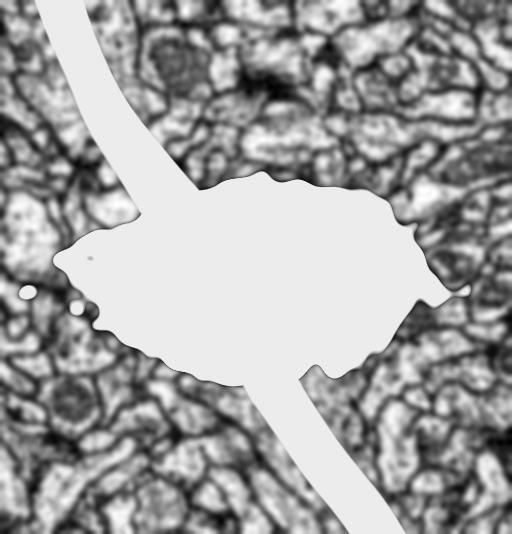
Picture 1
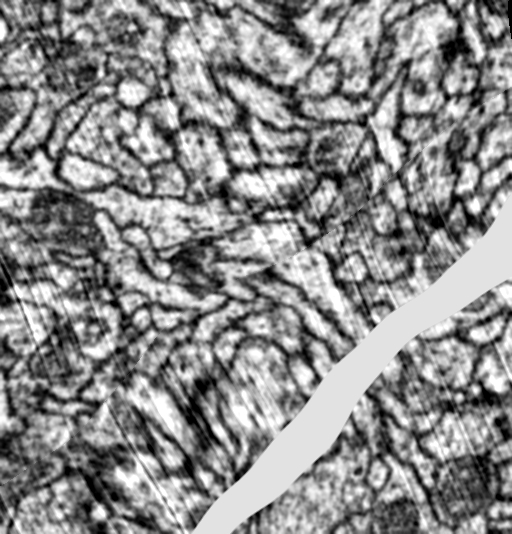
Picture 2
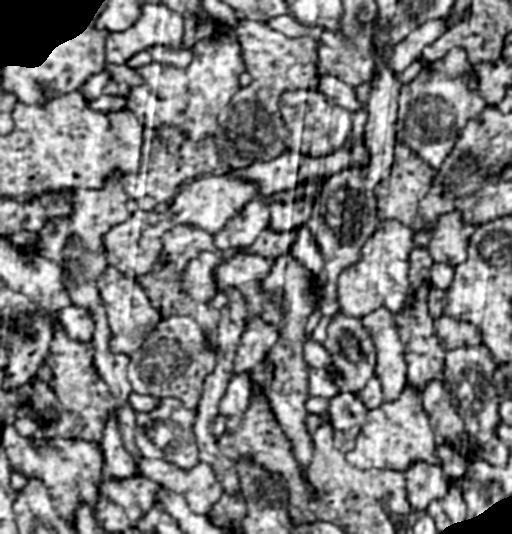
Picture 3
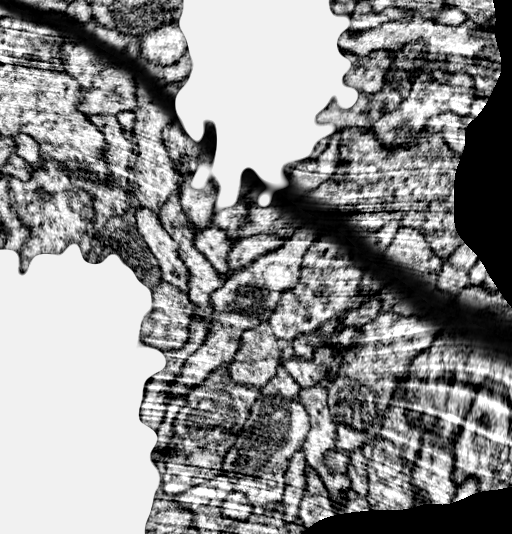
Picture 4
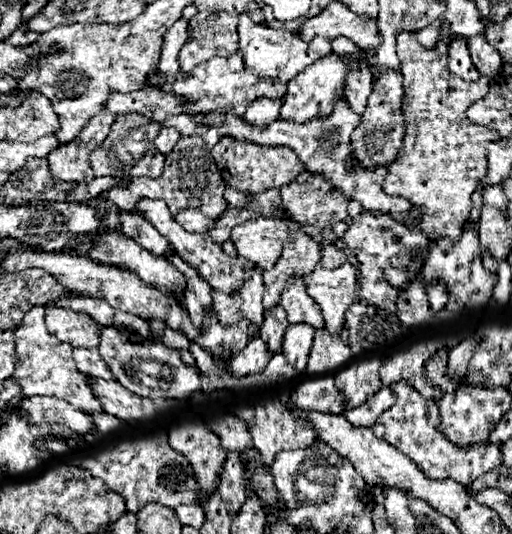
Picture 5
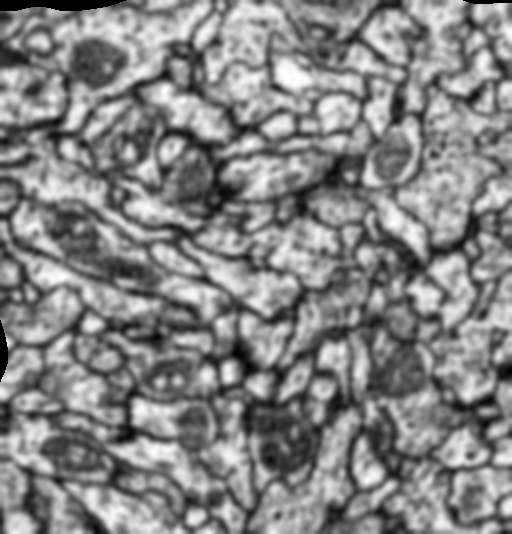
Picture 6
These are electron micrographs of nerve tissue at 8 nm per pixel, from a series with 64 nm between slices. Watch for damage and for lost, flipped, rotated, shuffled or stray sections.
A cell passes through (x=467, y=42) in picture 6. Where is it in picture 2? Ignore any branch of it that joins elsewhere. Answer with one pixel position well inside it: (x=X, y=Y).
(x=455, y=0)

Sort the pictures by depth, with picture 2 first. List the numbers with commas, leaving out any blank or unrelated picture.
2, 1, 6, 5, 3, 4

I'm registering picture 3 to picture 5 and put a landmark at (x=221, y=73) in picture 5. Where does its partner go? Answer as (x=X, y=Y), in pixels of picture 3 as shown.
(x=66, y=377)

